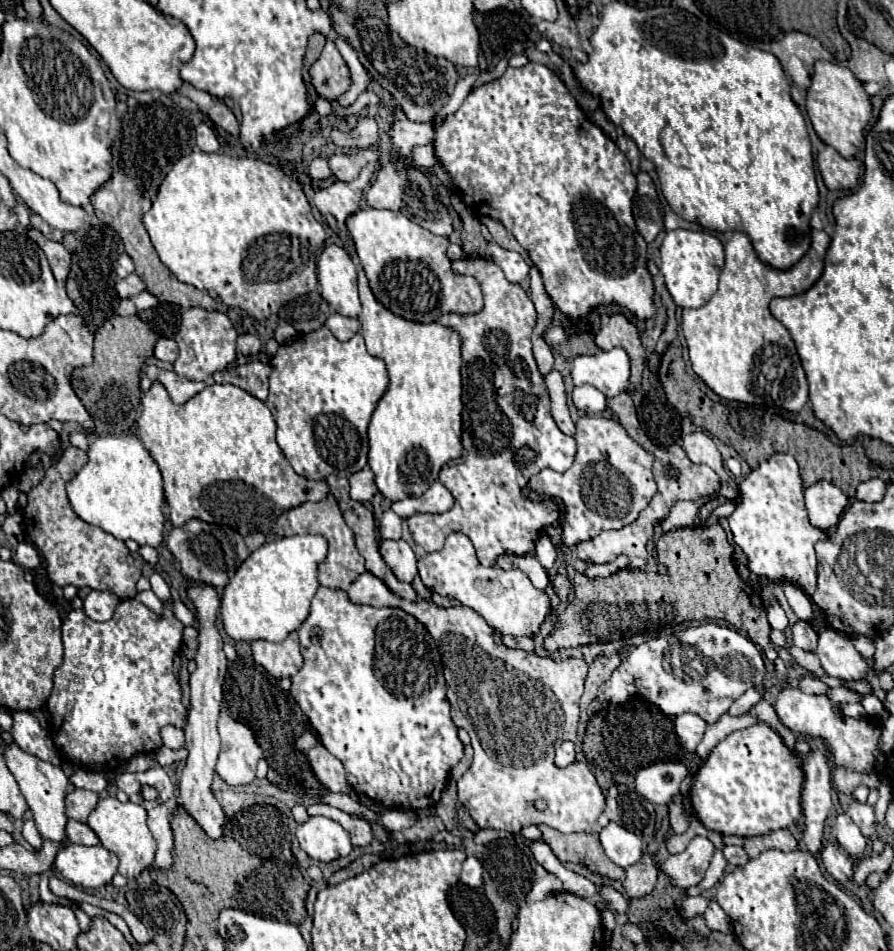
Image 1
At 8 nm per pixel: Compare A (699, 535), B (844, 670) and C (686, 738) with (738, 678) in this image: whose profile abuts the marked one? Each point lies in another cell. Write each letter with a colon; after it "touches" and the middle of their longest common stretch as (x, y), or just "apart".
A: touches (736, 630)
B: apart
C: touches (692, 712)

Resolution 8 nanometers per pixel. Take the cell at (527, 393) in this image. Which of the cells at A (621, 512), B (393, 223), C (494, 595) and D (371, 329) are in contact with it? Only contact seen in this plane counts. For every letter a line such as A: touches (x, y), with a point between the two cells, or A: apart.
A: touches (551, 468)
B: touches (480, 290)
C: touches (470, 542)
D: touches (461, 395)

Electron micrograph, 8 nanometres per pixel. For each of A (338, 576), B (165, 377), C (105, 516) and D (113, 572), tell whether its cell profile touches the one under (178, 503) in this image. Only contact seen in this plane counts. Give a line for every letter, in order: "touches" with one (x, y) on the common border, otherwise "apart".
A: touches (297, 506)
B: touches (170, 396)
C: touches (156, 464)
D: apart

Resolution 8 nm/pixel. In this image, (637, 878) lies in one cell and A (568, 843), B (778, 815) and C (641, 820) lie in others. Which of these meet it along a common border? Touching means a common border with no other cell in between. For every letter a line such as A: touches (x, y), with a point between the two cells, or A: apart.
A: touches (625, 875)
B: apart
C: apart

